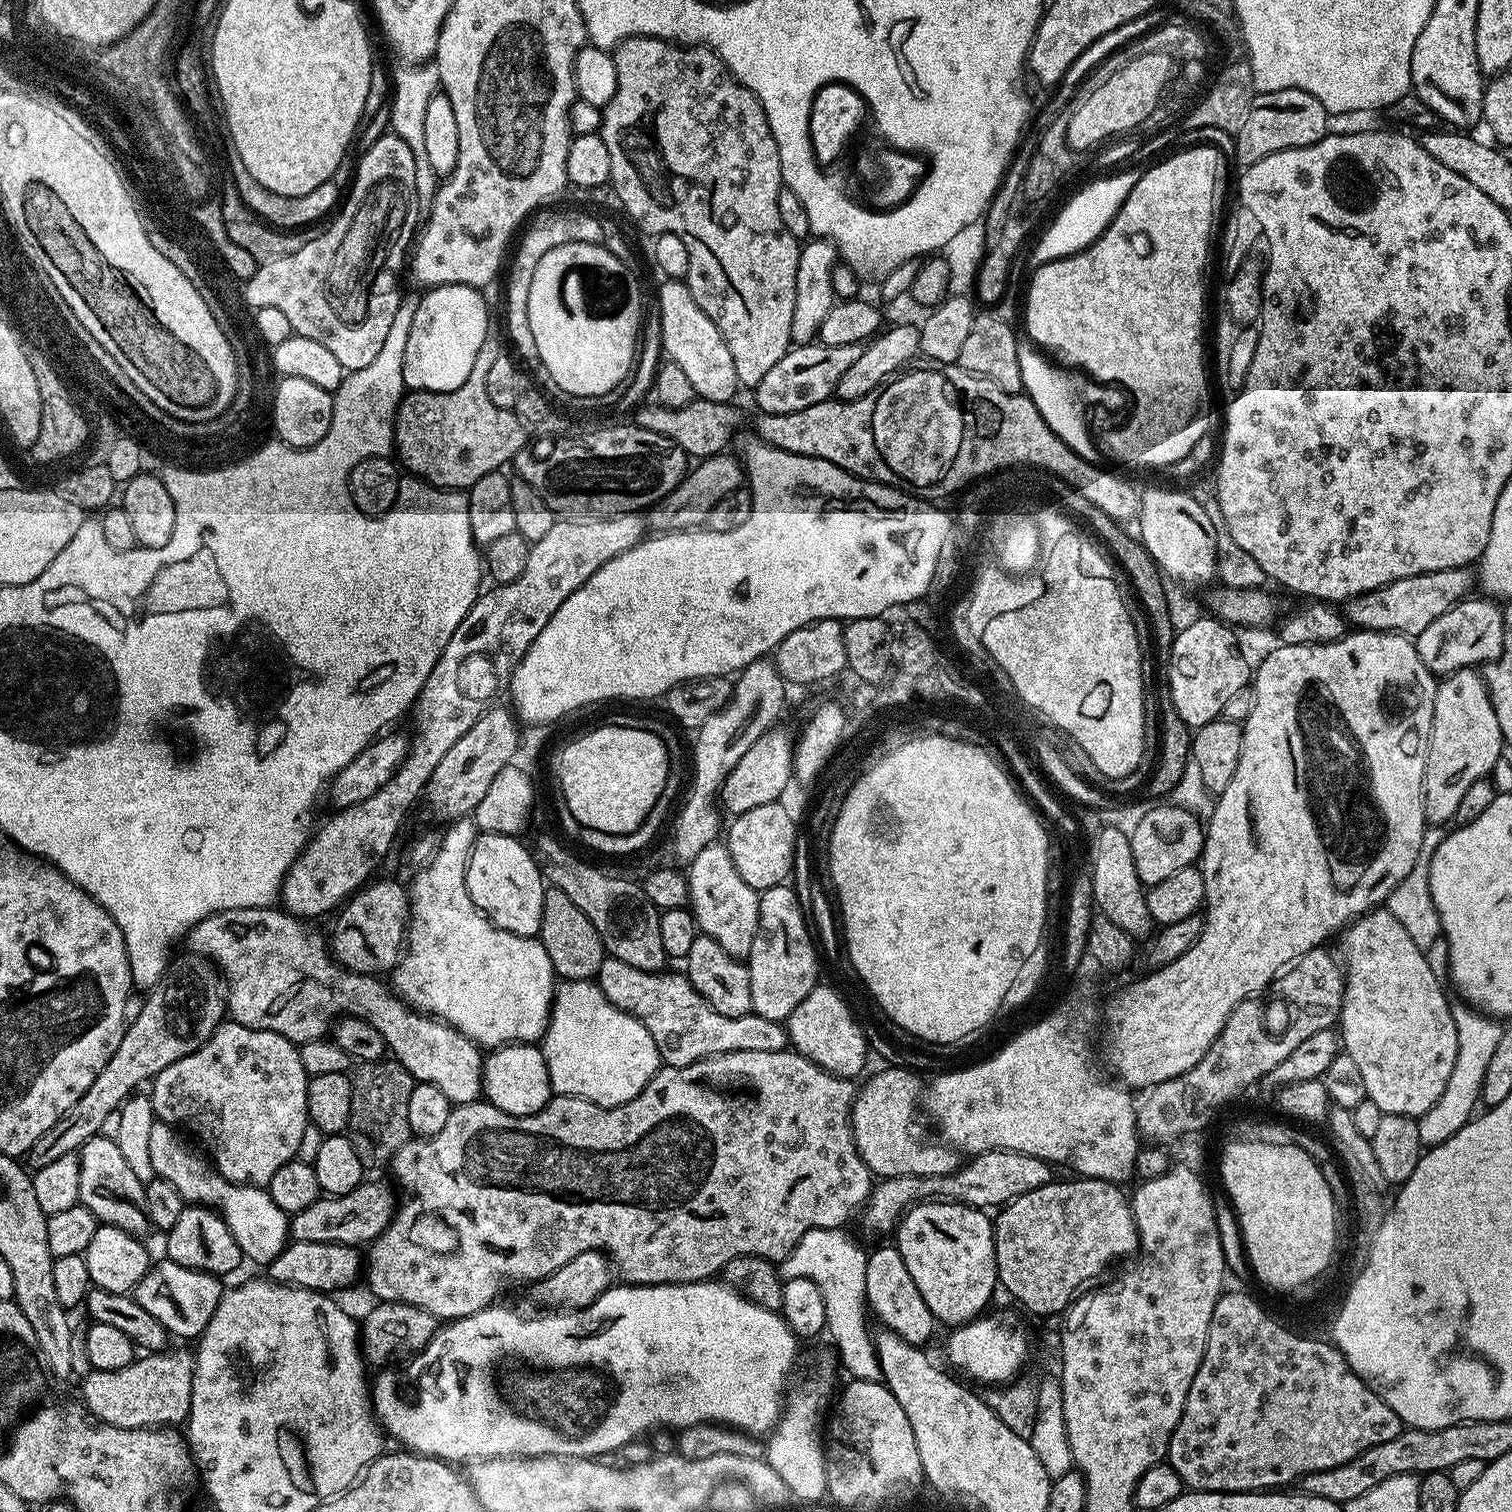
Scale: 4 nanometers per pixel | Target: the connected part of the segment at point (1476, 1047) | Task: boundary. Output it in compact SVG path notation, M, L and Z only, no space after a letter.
M1453 1003L1452 1017L1458 1030L1458 1058L1454 1058L1454 1071L1450 1074L1450 1082L1446 1082L1446 1090L1442 1090L1442 1098L1438 1098L1438 1102L1416 1120L1418 1138L1425 1149L1446 1142L1446 1138L1454 1138L1462 1126L1474 1119L1476 1104L1481 1103L1480 1091L1486 1078L1486 1066L1494 1050L1498 1050L1498 1042L1504 1033L1504 1024L1499 1019L1484 1015L1470 1004Z

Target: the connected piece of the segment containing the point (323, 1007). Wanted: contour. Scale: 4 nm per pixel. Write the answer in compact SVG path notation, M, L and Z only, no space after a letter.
M280 906L215 912L188 931L187 951L211 960L224 977L226 1008L235 1023L254 1030L270 1030L274 1034L282 1034L282 1038L299 1046L312 1040L325 1039L341 1016L357 1016L370 1022L370 1026L374 1026L374 1030L384 1036L387 1051L417 1082L438 1086L453 1106L477 1103L484 1091L485 1053L476 1041L459 1032L454 1025L405 1004L385 981L385 985L380 981L383 979L372 974L352 972L339 964L332 955L325 933L323 936L315 932L308 924L311 923L285 912Z

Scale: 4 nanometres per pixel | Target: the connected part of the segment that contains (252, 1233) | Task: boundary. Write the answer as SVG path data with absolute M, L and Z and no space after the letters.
M157 1122L152 1127L150 1156L157 1177L171 1182L189 1205L202 1204L206 1208L215 1208L226 1222L226 1226L230 1226L230 1234L234 1234L241 1253L247 1259L249 1256L261 1266L271 1264L274 1258L278 1258L285 1244L289 1243L289 1213L283 1212L263 1187L235 1184L227 1180L205 1157L204 1161L190 1145L184 1144L183 1138L185 1139L171 1124Z

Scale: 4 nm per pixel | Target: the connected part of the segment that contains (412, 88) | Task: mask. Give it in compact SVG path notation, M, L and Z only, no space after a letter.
M425 62L421 65L399 65L394 74L394 96L390 108L391 131L410 147L414 156L414 186L418 198L418 210L421 219L429 219L433 210L433 202L439 188L440 177L427 158L425 126L427 103L439 91L440 75L435 63Z

